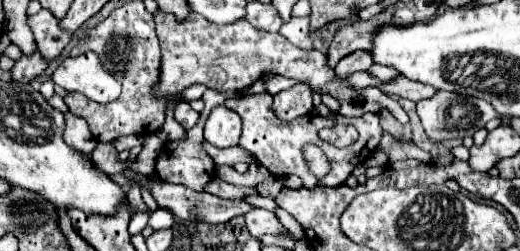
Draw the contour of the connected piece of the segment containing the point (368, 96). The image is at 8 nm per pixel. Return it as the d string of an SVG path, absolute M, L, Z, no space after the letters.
M327 83L319 89L313 89L319 93L331 93L341 101L341 109L339 113L345 117L355 117L361 113L377 113L377 107L387 107L401 123L409 123L407 113L401 109L401 105L397 105L395 99L387 97L383 91L375 89L375 87L367 87L363 91L355 91L349 85L341 85L341 83Z

